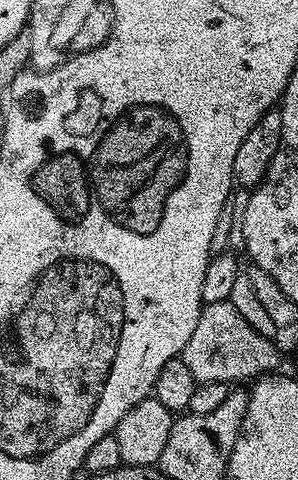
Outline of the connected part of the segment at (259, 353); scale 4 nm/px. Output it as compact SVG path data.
M230 301L204 306L197 325L181 354L186 367L198 384L205 382L237 383L239 379L261 377L273 372L281 363L281 353L272 338L249 327Z

